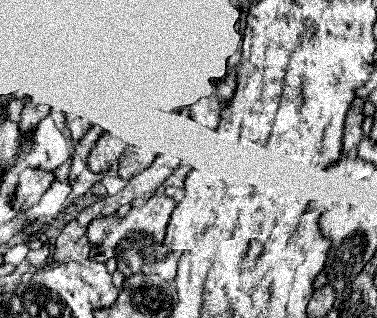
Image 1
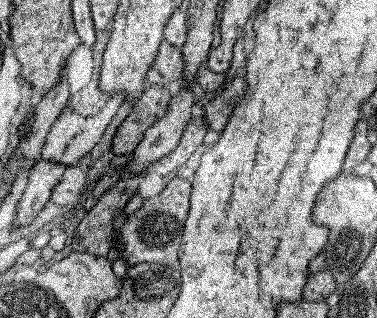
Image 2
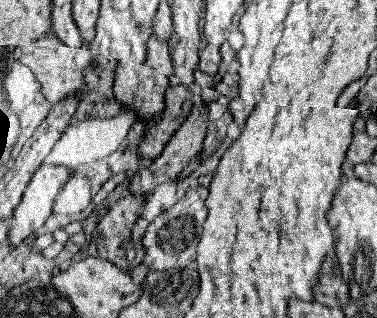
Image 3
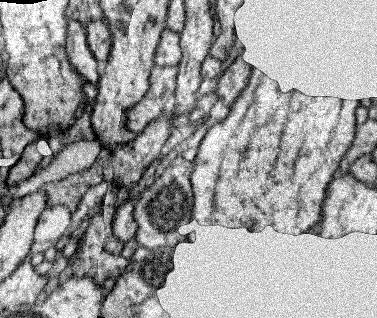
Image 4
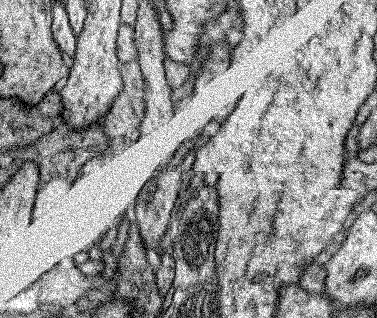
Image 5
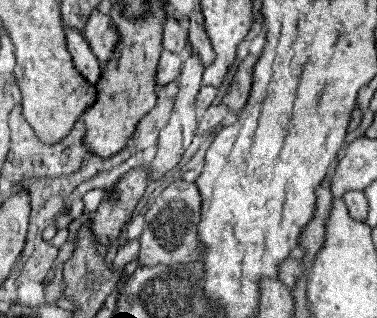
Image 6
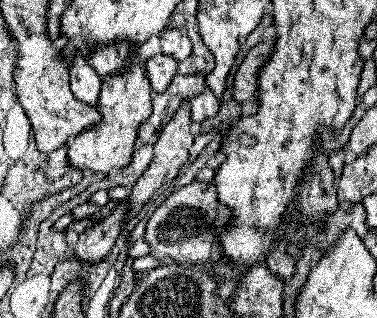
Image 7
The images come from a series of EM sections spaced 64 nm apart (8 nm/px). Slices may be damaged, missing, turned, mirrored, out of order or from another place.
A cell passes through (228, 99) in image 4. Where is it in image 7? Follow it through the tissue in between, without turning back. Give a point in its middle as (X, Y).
(246, 81)

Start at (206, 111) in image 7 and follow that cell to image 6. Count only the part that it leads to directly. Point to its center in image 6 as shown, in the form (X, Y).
(208, 93)

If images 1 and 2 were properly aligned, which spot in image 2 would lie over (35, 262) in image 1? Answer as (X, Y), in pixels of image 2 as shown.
(51, 253)

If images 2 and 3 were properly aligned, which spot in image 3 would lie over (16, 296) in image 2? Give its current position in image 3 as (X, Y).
(31, 294)

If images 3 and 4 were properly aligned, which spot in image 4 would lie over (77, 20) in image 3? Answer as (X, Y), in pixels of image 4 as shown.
(91, 41)

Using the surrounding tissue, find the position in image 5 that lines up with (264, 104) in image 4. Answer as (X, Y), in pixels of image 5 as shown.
(248, 131)

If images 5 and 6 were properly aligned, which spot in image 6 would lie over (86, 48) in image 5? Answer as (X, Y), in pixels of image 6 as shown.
(115, 66)

